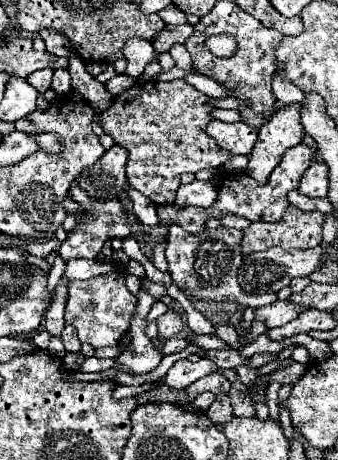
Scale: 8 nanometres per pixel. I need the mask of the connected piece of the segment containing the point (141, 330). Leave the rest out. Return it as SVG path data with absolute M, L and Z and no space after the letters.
M140 278L142 286L140 286L140 292L136 294L138 298L138 304L136 304L136 314L132 316L132 322L130 322L130 334L132 334L132 342L126 346L126 350L116 358L118 364L122 364L130 374L148 374L152 372L160 360L162 360L162 354L158 352L158 348L154 346L154 342L146 336L146 318L148 318L148 312L150 308L156 304L156 302L164 302L164 304L172 304L172 298L170 296L162 296L162 298L154 298L146 292L144 288L144 278Z

